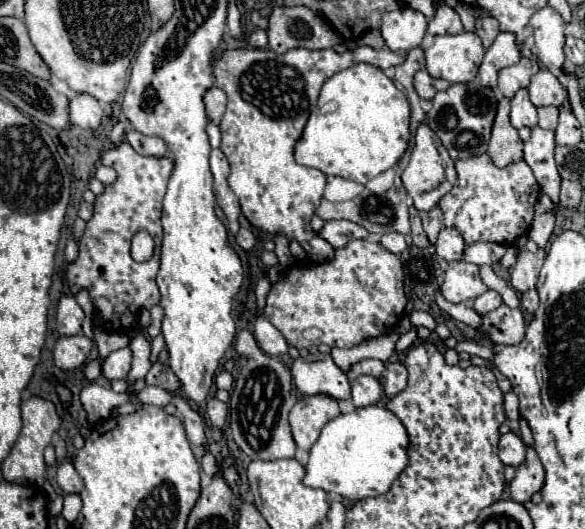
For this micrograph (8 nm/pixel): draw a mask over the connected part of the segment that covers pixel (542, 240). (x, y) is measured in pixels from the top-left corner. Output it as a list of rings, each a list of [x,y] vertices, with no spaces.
[[[541,195],[537,205],[535,205],[535,217],[533,217],[533,223],[527,231],[527,237],[531,241],[535,241],[539,247],[545,247],[551,233],[553,233],[553,227],[555,227],[555,215],[557,215],[557,209],[555,209],[555,203],[547,197],[547,195]]]

